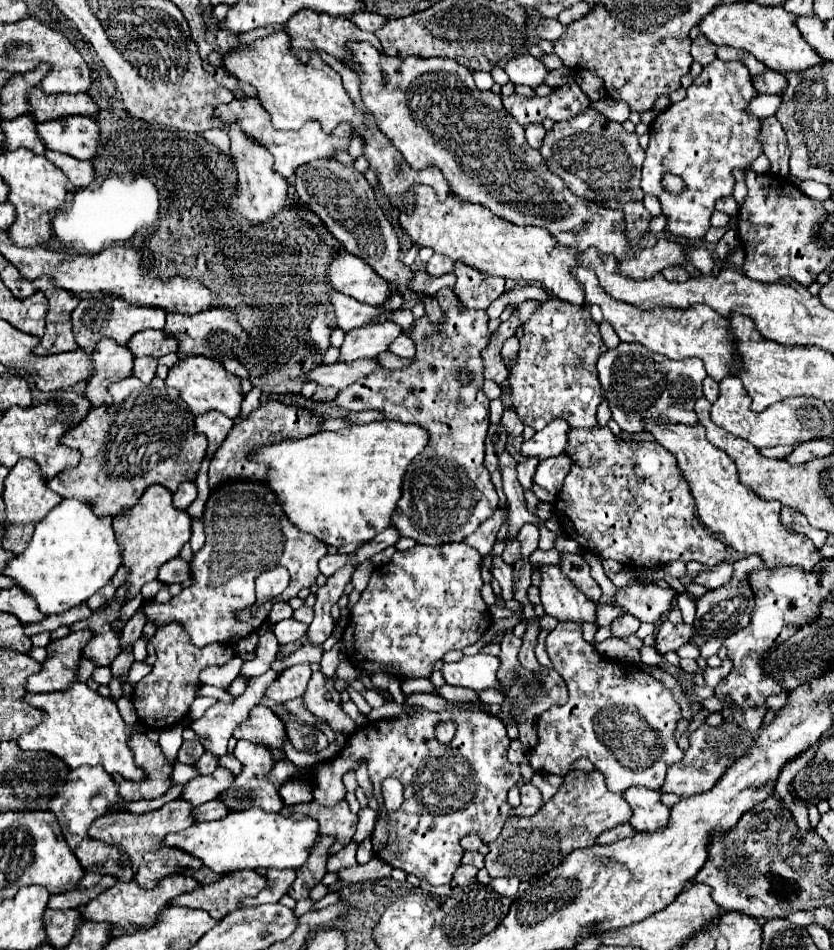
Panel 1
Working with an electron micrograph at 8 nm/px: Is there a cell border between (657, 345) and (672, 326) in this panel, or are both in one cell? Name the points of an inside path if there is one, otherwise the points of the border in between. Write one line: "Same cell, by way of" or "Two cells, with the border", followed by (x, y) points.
Same cell, by way of (660, 330)

